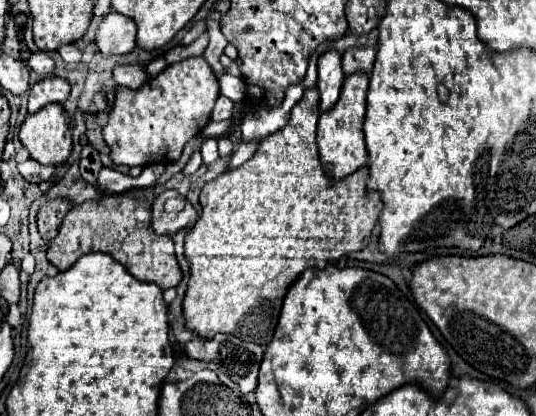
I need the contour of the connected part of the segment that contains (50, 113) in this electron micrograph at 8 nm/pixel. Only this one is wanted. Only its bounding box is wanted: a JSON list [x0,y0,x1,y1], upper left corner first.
[19,104,73,166]

